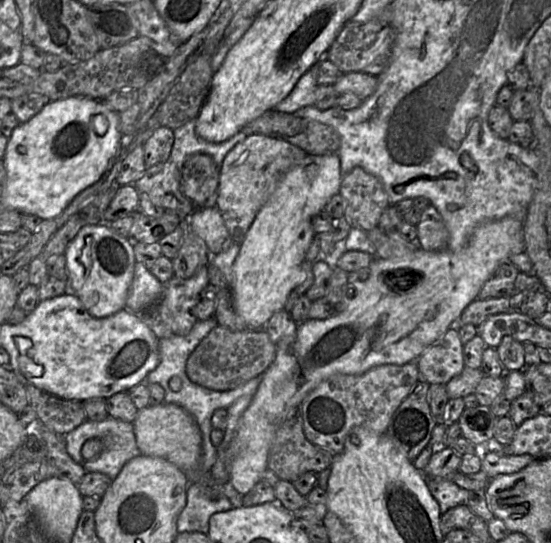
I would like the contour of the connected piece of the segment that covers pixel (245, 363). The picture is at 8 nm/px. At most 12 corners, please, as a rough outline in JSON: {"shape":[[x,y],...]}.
{"shape":[[216,325],[189,354],[188,379],[226,391],[275,357],[263,330]]}

